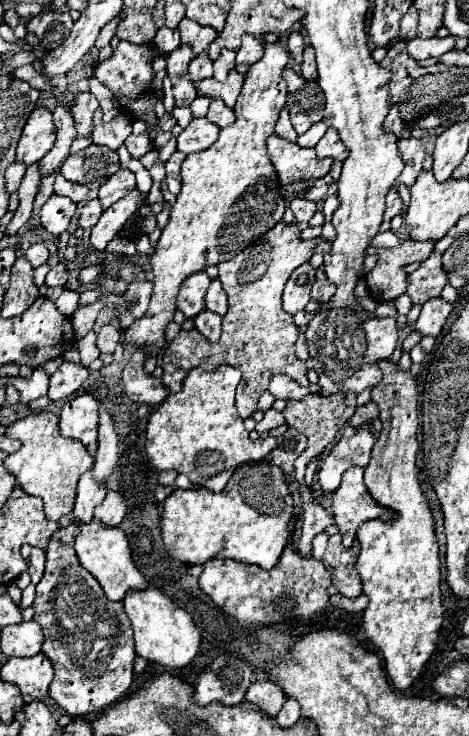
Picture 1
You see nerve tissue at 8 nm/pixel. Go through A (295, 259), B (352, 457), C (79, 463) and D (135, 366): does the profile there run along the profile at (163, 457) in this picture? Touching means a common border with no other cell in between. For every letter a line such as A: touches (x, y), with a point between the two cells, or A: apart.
A: touches (213, 370)
B: apart
C: apart
D: touches (162, 401)

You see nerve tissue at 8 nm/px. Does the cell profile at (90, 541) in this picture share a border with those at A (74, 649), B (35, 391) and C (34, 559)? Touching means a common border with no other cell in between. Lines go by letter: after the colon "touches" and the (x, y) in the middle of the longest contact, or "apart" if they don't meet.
A: touches (89, 571)
B: apart
C: apart

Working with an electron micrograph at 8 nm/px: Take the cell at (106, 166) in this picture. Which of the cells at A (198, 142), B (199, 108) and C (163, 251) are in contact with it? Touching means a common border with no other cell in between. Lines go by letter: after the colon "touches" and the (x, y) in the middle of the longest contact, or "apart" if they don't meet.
A: apart
B: apart
C: apart

